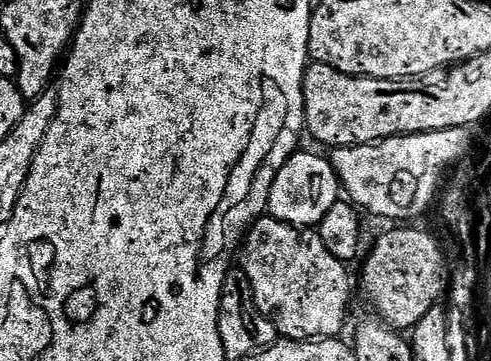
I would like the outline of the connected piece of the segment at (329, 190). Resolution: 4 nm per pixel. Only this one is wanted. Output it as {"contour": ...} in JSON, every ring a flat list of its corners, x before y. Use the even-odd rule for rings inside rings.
{"contour":[[304,150,293,153,277,171,268,194,267,214,283,223,312,229,326,217,330,205,341,198,342,188,329,160]]}

